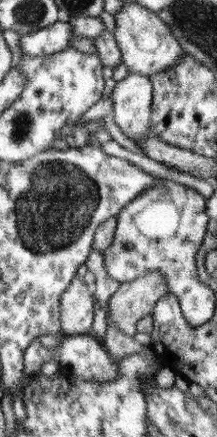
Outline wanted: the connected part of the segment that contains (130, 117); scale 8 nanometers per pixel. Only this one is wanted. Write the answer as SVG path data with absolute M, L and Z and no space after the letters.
M129 73L112 92L114 120L126 137L139 141L150 132L153 87L148 77Z

